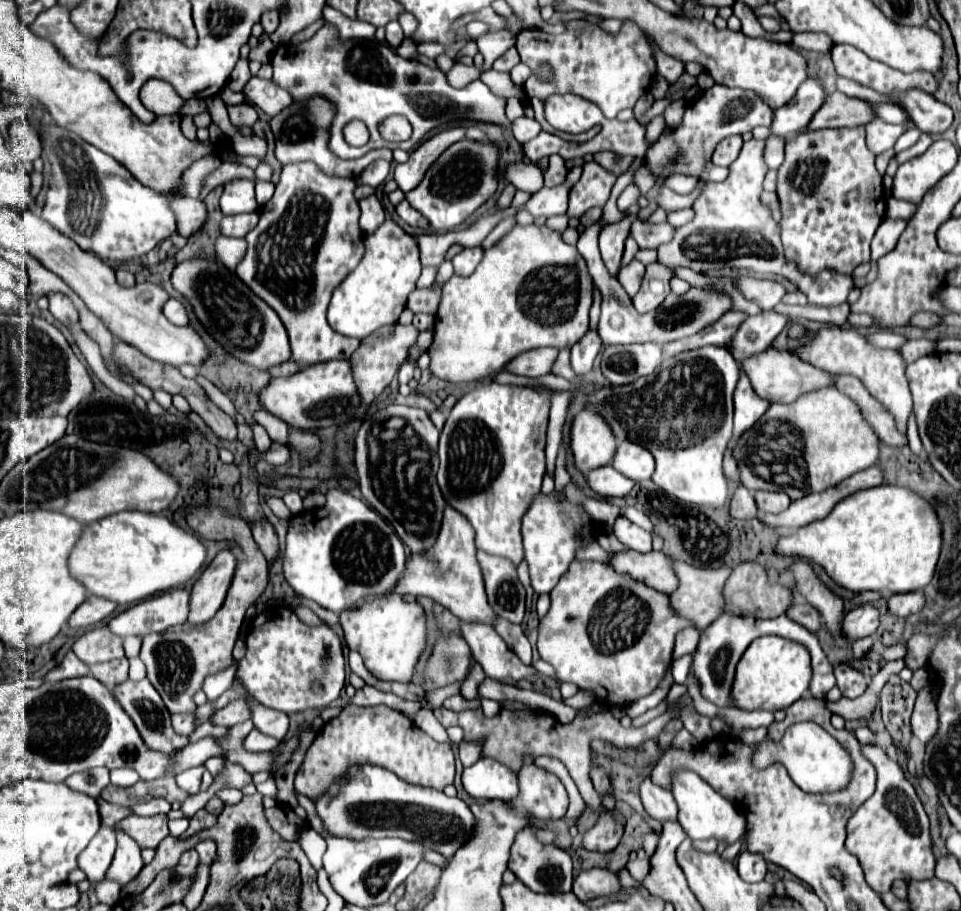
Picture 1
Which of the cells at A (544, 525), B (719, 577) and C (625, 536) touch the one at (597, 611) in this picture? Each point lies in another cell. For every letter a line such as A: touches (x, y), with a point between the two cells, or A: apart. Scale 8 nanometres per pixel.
A: touches (561, 575)
B: touches (680, 613)
C: apart

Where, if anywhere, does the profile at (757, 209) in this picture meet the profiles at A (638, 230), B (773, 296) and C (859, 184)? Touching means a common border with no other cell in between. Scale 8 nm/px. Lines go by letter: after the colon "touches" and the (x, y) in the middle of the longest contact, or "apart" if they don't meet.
A: touches (669, 241)
B: touches (759, 275)
C: touches (797, 264)

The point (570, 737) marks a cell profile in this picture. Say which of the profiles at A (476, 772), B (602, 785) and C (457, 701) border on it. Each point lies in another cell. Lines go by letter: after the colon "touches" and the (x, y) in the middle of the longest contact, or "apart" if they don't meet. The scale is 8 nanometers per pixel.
A: touches (501, 762)
B: touches (593, 781)
C: touches (467, 709)

